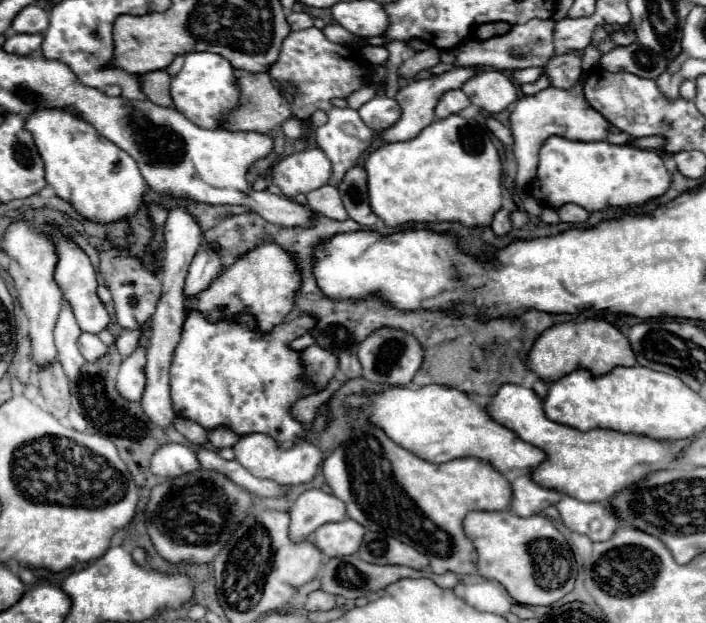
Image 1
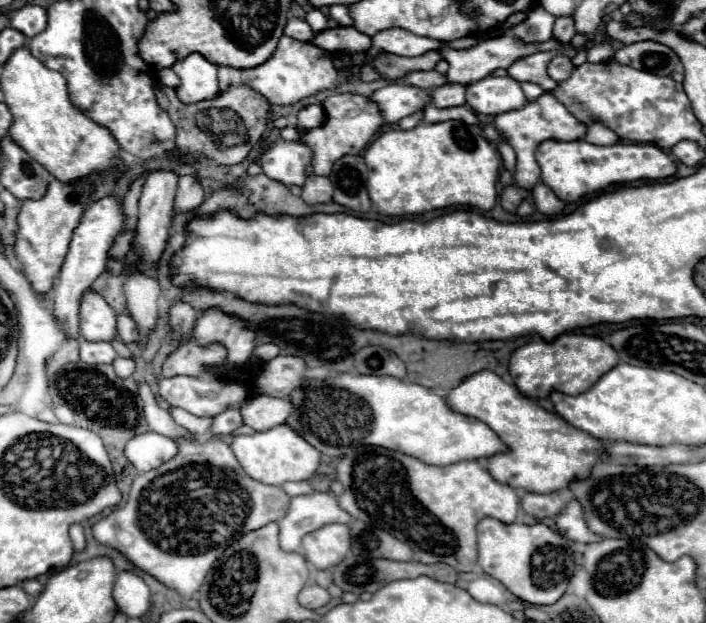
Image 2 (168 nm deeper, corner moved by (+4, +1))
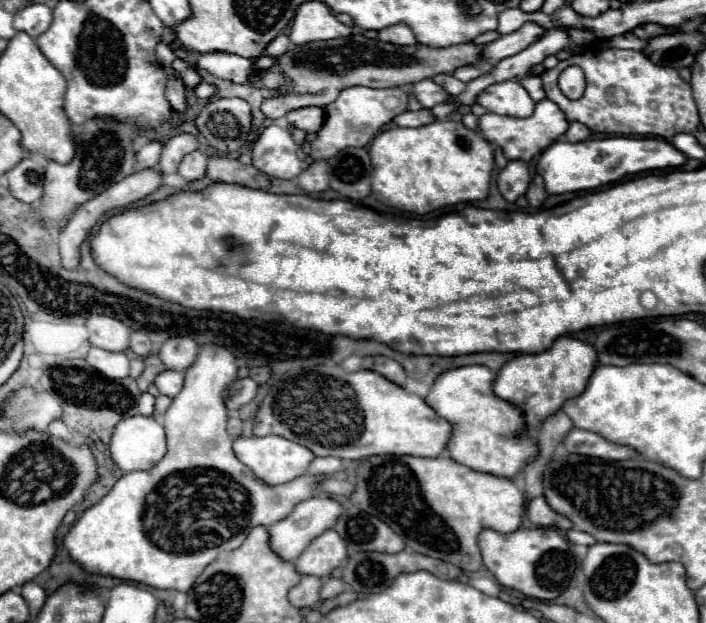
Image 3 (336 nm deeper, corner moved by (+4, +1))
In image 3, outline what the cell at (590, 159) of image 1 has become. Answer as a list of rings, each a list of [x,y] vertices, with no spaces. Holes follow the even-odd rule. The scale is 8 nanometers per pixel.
[[[607,137],[607,139],[587,139],[579,143],[555,141],[549,145],[537,161],[537,173],[545,181],[545,189],[551,195],[589,191],[607,183],[615,183],[625,175],[635,175],[641,171],[681,167],[687,161],[671,143],[663,139],[637,139],[637,137]]]

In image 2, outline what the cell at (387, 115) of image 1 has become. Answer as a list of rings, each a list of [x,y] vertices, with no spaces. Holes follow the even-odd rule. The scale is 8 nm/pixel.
[[[389,83],[375,91],[371,99],[381,107],[387,123],[397,123],[399,119],[413,115],[431,103],[431,95],[427,89],[403,83]]]

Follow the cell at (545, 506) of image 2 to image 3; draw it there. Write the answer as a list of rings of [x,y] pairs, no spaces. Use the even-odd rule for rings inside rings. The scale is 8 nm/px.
[[[543,495],[531,499],[531,503],[527,507],[527,517],[537,527],[555,527],[555,529],[563,529],[563,531],[573,527],[567,517],[563,517],[551,509],[551,505],[547,503],[547,499]]]

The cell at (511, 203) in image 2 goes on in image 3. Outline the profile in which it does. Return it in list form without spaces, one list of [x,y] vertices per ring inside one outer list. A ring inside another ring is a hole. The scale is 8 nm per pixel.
[[[509,161],[509,165],[501,169],[497,177],[499,191],[509,203],[515,203],[517,197],[527,193],[529,181],[531,181],[531,171],[529,171],[529,165],[525,165],[523,161]]]

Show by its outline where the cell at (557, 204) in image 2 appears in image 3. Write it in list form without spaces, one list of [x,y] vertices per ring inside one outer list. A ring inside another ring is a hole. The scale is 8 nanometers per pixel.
[[[535,175],[529,189],[527,189],[527,199],[529,199],[529,205],[539,209],[543,205],[543,201],[547,199],[547,193],[545,193],[545,185],[543,185],[543,177],[541,175]]]

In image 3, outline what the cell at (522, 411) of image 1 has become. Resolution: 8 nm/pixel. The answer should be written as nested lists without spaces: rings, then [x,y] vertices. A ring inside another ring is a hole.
[[[467,365],[441,373],[427,395],[427,403],[455,425],[449,441],[449,455],[481,473],[515,479],[529,463],[539,457],[539,441],[527,435],[525,413],[501,399],[493,391],[495,375],[485,365]]]

